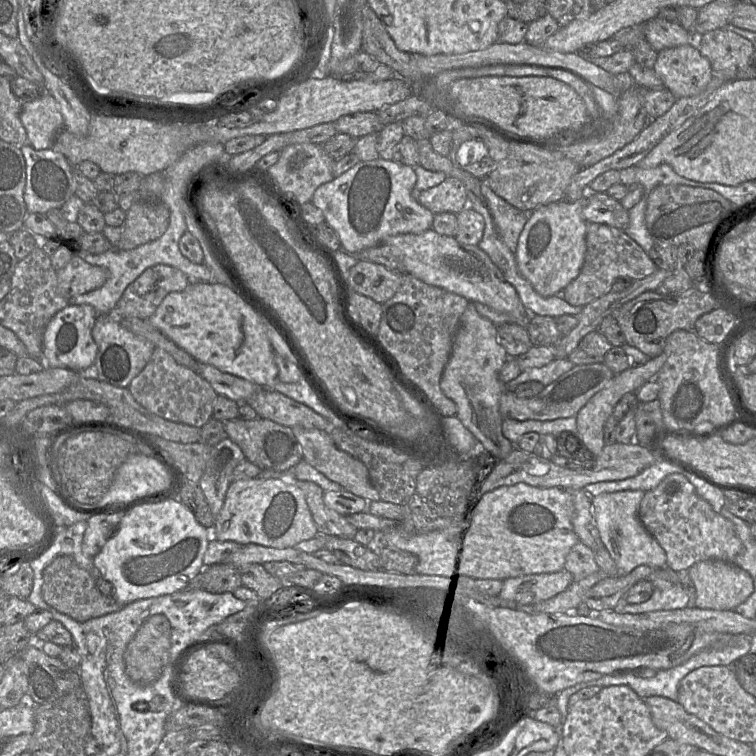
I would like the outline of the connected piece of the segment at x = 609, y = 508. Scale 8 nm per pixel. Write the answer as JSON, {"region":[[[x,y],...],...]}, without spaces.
{"region":[[[644,491],[604,493],[592,498],[593,515],[601,541],[617,566],[617,576],[626,576],[640,565],[655,569],[667,566],[667,556],[657,540],[641,523],[638,511]]]}

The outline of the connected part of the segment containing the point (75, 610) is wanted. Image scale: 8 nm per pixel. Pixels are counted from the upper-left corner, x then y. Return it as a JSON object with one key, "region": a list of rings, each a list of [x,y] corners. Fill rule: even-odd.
{"region":[[[67,555],[56,557],[44,568],[42,596],[47,604],[78,622],[119,611],[125,606],[117,602],[113,596],[103,595],[96,586],[95,578]]]}

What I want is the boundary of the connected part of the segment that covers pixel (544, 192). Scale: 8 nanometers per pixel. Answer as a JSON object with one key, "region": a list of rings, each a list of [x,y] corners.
{"region":[[[509,144],[508,155],[484,178],[490,188],[512,206],[525,211],[562,200],[572,177],[581,167],[560,151],[550,151],[528,144]]]}

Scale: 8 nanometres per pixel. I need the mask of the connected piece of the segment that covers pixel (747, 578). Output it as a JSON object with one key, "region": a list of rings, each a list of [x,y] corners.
{"region":[[[704,560],[687,572],[696,589],[697,608],[734,610],[754,591],[751,575],[735,563]]]}

